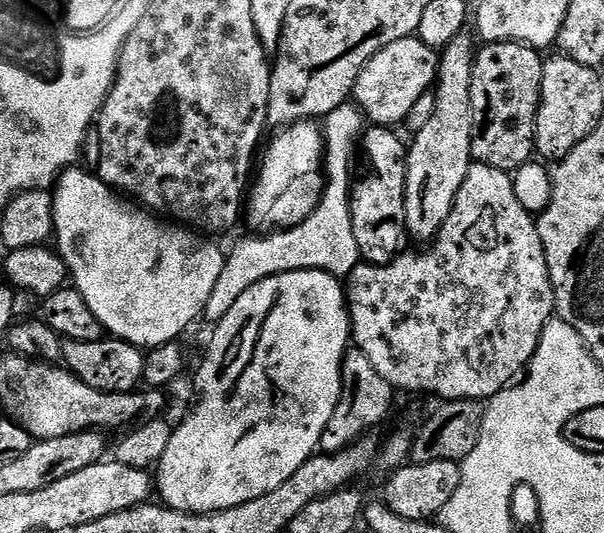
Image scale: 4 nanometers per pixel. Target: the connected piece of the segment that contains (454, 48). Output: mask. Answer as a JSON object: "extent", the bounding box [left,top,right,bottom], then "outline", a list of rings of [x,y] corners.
{"extent":[404,34,476,241],"outline":[[[463,34],[452,38],[448,46],[441,49],[438,62],[437,81],[434,93],[434,109],[432,119],[424,130],[413,137],[406,154],[406,193],[404,194],[404,210],[406,211],[406,230],[411,241],[433,241],[438,235],[448,214],[452,214],[452,206],[456,202],[456,194],[460,186],[464,186],[464,178],[472,163],[472,74],[476,47]]]}

